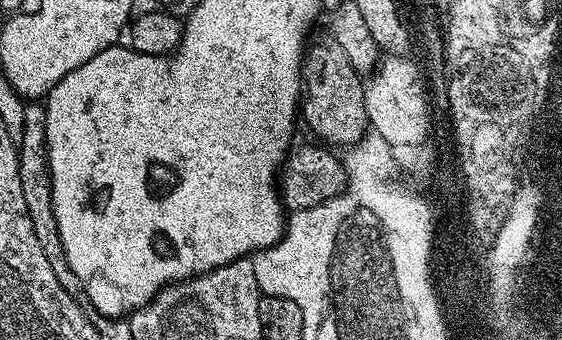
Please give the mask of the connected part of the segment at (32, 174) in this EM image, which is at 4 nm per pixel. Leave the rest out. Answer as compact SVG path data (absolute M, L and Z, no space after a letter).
M37 103L28 104L24 111L24 127L18 146L18 159L20 161L20 185L23 186L23 197L26 198L28 212L31 213L32 225L35 228L35 235L39 240L39 245L46 254L47 261L50 262L51 269L55 272L55 277L66 290L67 295L79 305L82 312L90 314L94 312L90 298L86 296L83 283L71 273L71 267L67 262L66 253L63 250L62 241L59 238L58 225L55 221L53 206L51 205L50 179L48 166L48 151L45 147L46 119L44 108Z

